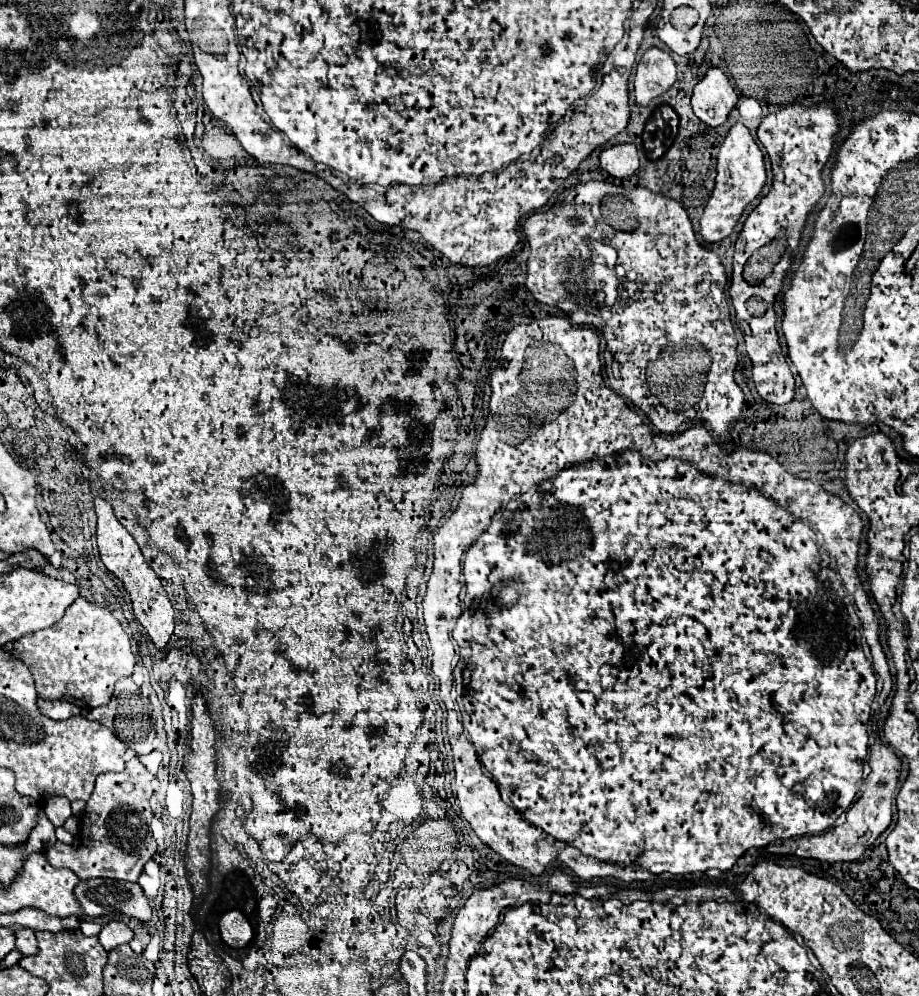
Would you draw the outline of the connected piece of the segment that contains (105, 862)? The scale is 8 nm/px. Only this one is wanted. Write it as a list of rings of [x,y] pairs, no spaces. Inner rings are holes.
[[[131,758],[123,772],[119,774],[101,774],[97,778],[91,798],[81,814],[79,828],[79,848],[67,848],[67,844],[53,844],[47,850],[47,860],[55,868],[69,868],[79,878],[113,878],[113,880],[129,880],[137,882],[143,866],[151,860],[157,850],[157,842],[151,834],[151,806],[149,798],[153,794],[151,788],[153,774],[139,762],[139,758]],[[109,804],[121,804],[121,808],[111,808]]]

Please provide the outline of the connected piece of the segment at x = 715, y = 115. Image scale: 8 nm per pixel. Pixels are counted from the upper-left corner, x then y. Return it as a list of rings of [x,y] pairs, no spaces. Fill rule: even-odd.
[[[711,66],[705,76],[695,84],[691,106],[699,120],[715,128],[725,122],[725,118],[737,104],[737,98],[739,96],[735,94],[731,82],[721,72],[721,68]]]

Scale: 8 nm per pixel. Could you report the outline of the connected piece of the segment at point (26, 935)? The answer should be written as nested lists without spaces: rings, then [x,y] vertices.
[[[19,928],[15,930],[15,948],[21,952],[21,956],[35,956],[37,954],[37,940],[35,930],[31,928]]]

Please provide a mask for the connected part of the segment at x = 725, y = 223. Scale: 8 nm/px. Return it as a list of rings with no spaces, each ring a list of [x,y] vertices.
[[[741,122],[731,126],[721,150],[717,154],[717,180],[715,190],[703,210],[701,216],[701,234],[707,242],[717,242],[733,234],[735,224],[739,222],[743,210],[761,194],[767,180],[763,152],[759,150],[757,142],[753,140],[749,128]]]

